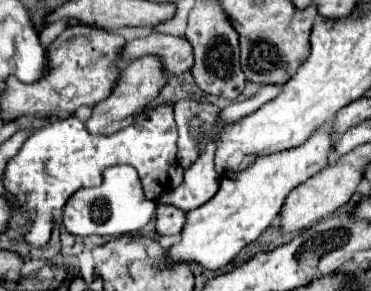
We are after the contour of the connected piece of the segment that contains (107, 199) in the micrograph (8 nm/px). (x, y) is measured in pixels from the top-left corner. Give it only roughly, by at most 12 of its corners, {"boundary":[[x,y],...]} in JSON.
{"boundary":[[110,167],[98,187],[64,207],[72,235],[128,235],[158,203],[146,199],[134,167]]}

